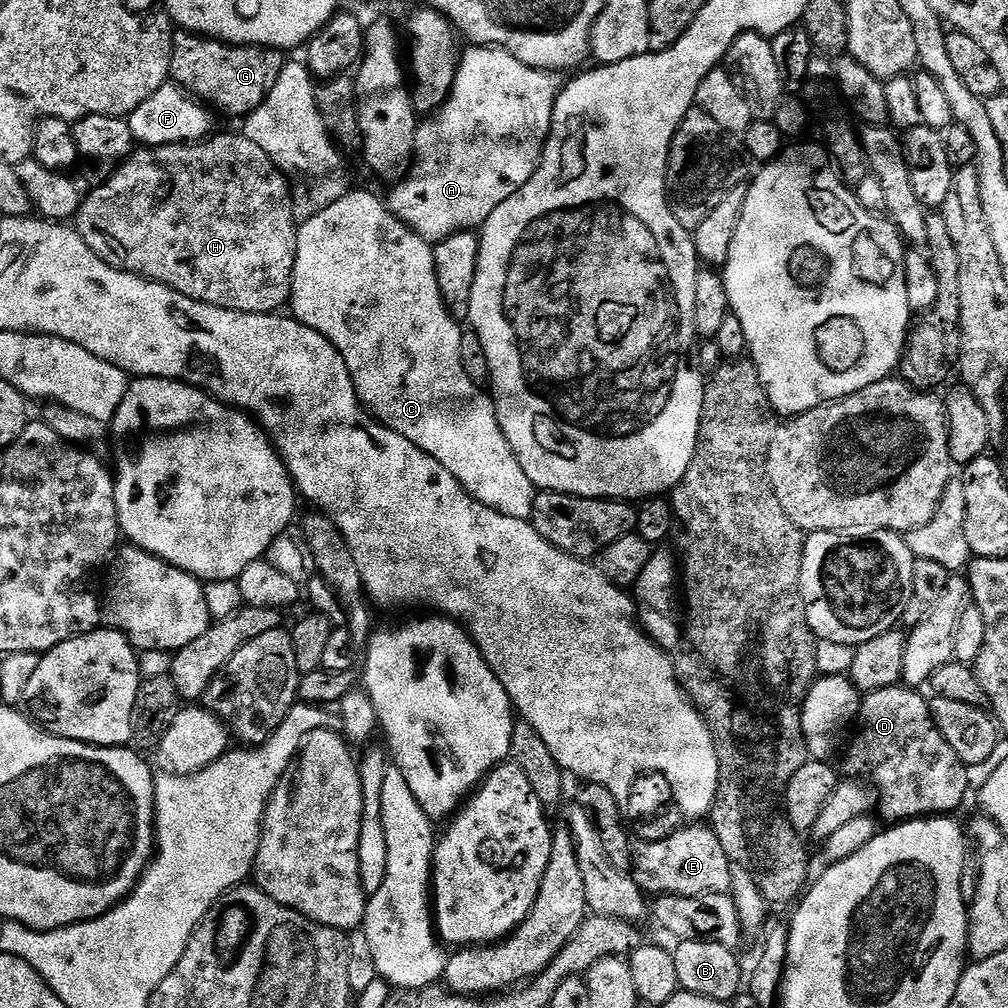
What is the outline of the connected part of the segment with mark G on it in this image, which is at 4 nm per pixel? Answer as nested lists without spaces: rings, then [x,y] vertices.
[[[176,30],[172,34],[170,76],[189,96],[209,105],[217,104],[228,116],[247,118],[274,90],[274,82],[278,82],[278,74],[282,74],[286,63],[284,56],[275,48],[226,44],[210,36]]]

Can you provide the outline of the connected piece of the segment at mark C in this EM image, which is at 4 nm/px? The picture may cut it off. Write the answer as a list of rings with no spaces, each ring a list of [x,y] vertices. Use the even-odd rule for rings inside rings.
[[[349,190],[342,198],[330,202],[330,206],[321,208],[311,213],[313,216],[308,221],[299,225],[296,237],[298,238],[298,250],[296,261],[292,271],[292,299],[290,301],[290,312],[295,319],[300,320],[306,326],[310,326],[318,334],[322,334],[336,348],[337,354],[346,362],[346,370],[350,370],[350,378],[354,382],[356,397],[360,403],[372,413],[390,430],[402,434],[414,446],[418,446],[430,458],[442,462],[454,478],[465,488],[472,499],[482,502],[491,508],[497,508],[503,516],[518,518],[519,520],[531,521],[532,507],[538,489],[526,478],[526,470],[516,461],[516,456],[510,450],[510,442],[506,442],[506,434],[502,434],[502,426],[496,417],[496,406],[493,397],[487,391],[484,392],[468,377],[464,369],[464,336],[460,333],[461,325],[448,312],[447,306],[442,298],[442,290],[438,290],[438,274],[434,266],[433,245],[423,240],[415,230],[407,228],[399,218],[388,207],[383,199],[379,200],[372,192],[356,192]],[[316,280],[326,291],[320,296],[320,304],[316,301]]]

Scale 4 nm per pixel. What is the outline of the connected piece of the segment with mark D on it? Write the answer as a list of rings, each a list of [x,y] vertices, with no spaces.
[[[897,686],[895,688],[883,688],[882,690],[874,690],[867,693],[860,702],[860,714],[858,723],[855,725],[854,731],[851,733],[852,745],[848,748],[848,753],[844,756],[844,768],[849,777],[859,778],[861,781],[867,782],[875,791],[880,791],[880,798],[878,794],[878,808],[880,804],[881,821],[892,820],[888,822],[903,822],[905,820],[919,820],[930,816],[942,816],[945,814],[955,813],[955,808],[959,806],[964,800],[964,795],[969,795],[967,784],[967,770],[966,765],[962,762],[962,758],[958,758],[958,754],[954,754],[954,749],[950,747],[950,742],[946,742],[946,738],[942,738],[942,734],[938,730],[938,726],[932,720],[932,705],[926,699],[924,701],[923,691],[917,690],[912,686]]]

